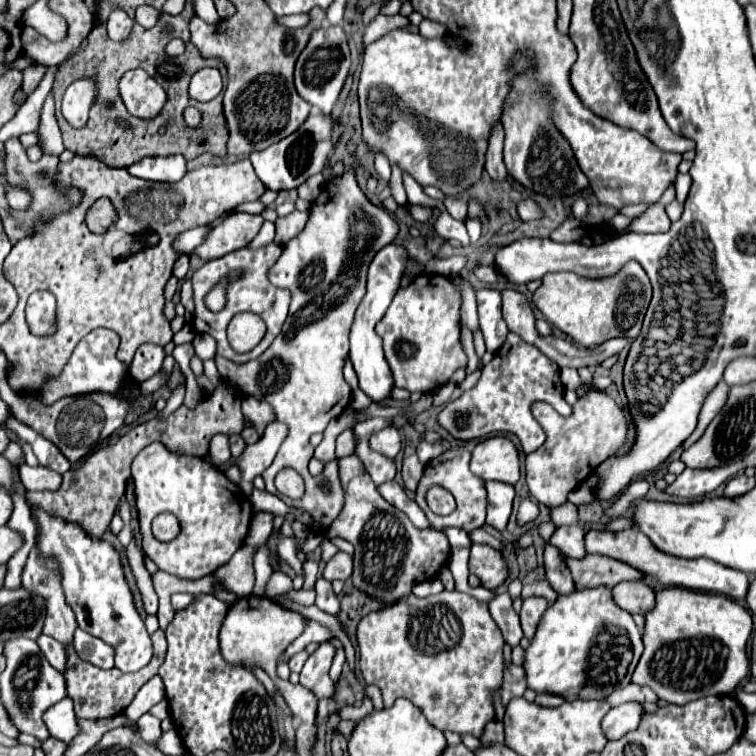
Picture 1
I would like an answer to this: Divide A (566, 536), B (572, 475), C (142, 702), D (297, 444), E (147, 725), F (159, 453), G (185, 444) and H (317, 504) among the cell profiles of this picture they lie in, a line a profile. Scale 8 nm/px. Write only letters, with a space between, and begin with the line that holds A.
A
B
C
D H
E
F
G

